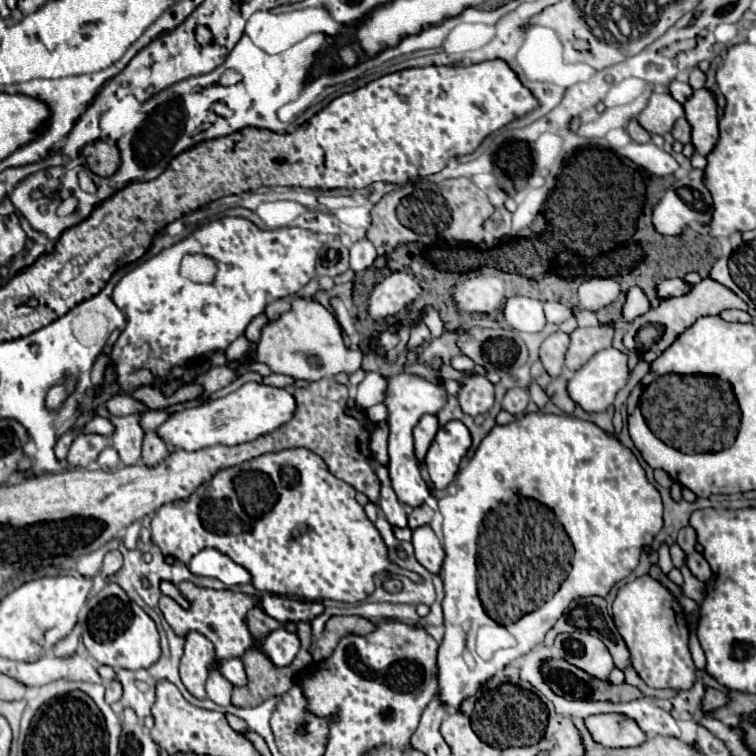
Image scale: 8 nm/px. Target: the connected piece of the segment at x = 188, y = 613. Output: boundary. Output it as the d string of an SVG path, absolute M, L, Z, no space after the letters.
M181 582L179 590L191 602L189 610L183 610L175 600L169 600L169 598L163 598L159 602L159 608L161 608L165 620L171 624L171 628L179 636L185 636L189 630L197 630L197 632L205 634L215 644L217 658L241 658L243 652L249 646L253 646L253 638L251 638L247 624L245 624L245 614L247 614L249 608L259 604L257 596L237 594L237 592L229 592L229 590L225 590L225 592L203 590L203 588L197 588L191 582Z

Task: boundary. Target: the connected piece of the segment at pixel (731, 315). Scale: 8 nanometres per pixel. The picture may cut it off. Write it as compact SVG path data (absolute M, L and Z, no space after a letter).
M725 310L721 312L721 318L725 322L751 322L751 316L743 310Z

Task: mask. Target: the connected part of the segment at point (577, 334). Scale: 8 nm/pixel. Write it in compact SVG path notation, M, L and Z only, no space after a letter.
M599 324L595 328L575 328L569 336L571 336L571 344L567 350L565 366L569 370L579 370L593 354L611 346L613 326Z

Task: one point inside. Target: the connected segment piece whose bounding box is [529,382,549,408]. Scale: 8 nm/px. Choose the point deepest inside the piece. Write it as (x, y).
(538, 396)

